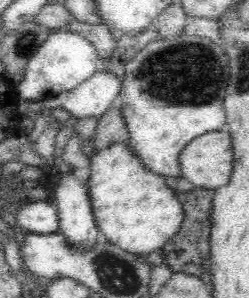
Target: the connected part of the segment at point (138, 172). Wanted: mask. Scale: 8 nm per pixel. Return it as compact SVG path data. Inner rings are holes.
M115 142L90 156L86 180L91 213L97 229L109 244L133 257L157 253L177 234L183 222L183 207L169 188L165 176L151 174L128 149L125 142Z

